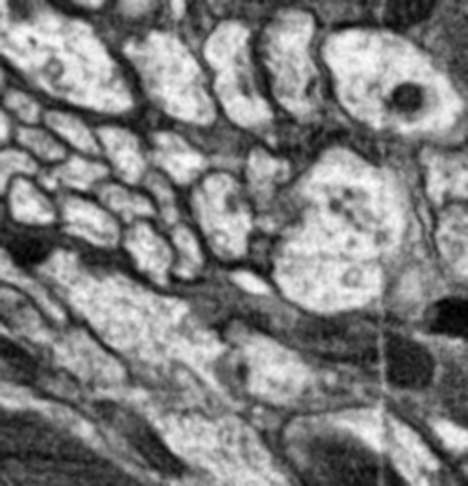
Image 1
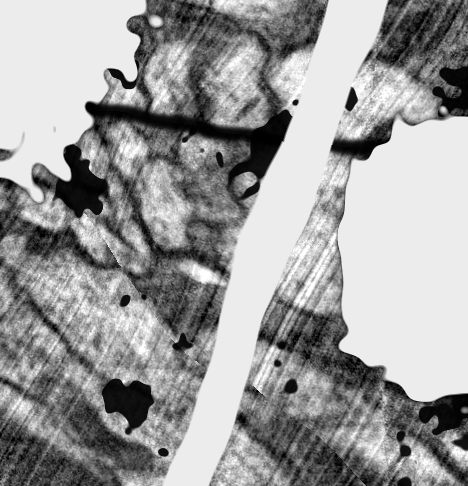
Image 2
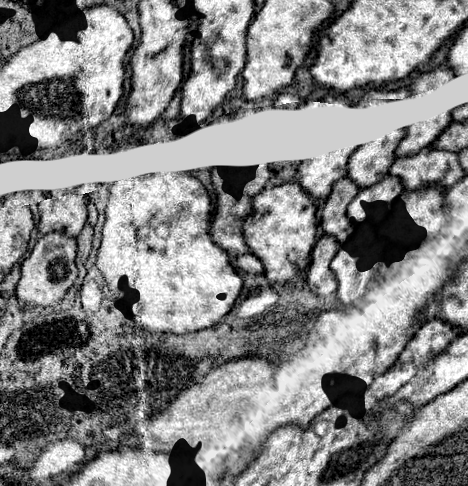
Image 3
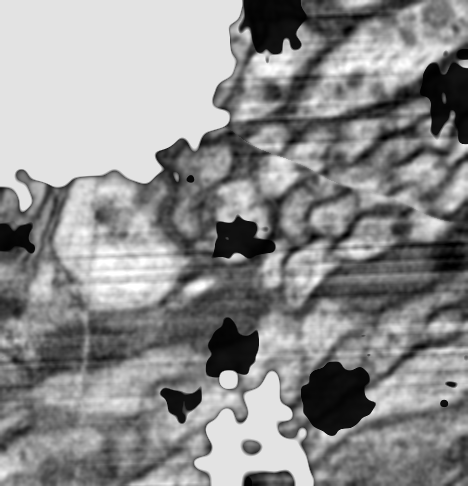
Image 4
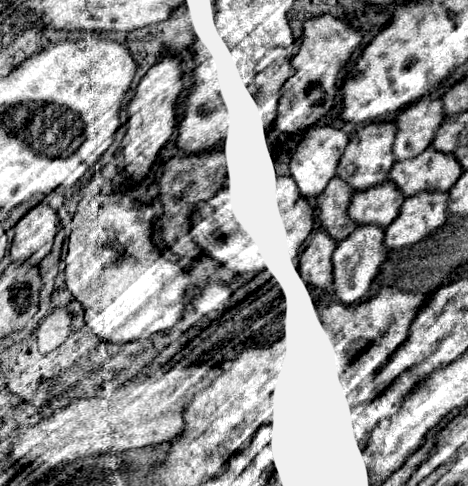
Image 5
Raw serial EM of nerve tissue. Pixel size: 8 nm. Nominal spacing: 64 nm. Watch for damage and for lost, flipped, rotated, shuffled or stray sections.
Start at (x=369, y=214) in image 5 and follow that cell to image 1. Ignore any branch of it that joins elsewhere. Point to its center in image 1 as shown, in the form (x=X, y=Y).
(x=127, y=204)

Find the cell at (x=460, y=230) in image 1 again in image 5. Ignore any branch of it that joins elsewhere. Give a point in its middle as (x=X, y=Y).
(x=12, y=305)

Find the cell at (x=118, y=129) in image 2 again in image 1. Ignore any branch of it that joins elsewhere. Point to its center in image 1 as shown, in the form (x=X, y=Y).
(x=166, y=151)

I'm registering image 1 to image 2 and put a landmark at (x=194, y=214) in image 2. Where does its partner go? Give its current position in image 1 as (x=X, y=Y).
(x=260, y=230)

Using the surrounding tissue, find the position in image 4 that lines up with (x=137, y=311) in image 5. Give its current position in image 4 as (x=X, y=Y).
(x=123, y=290)

